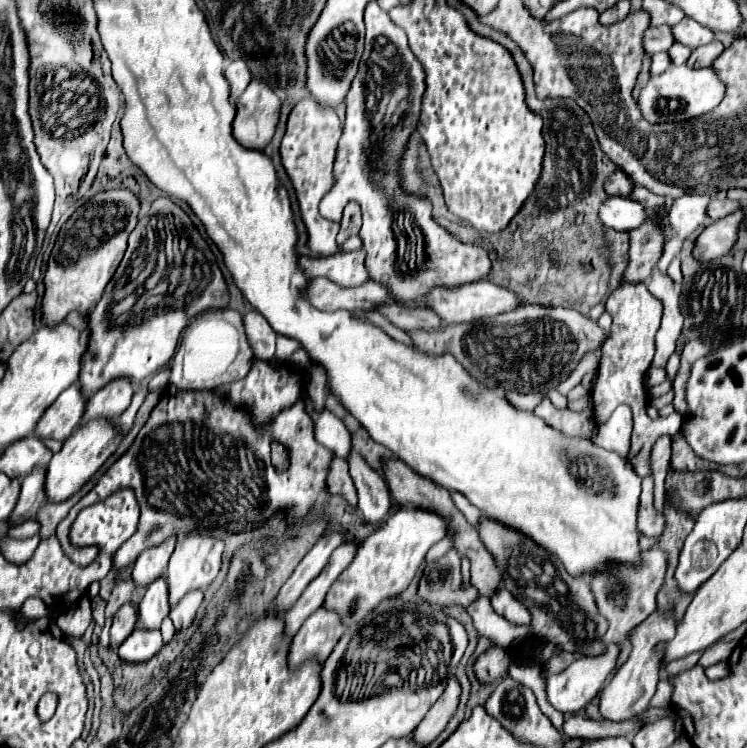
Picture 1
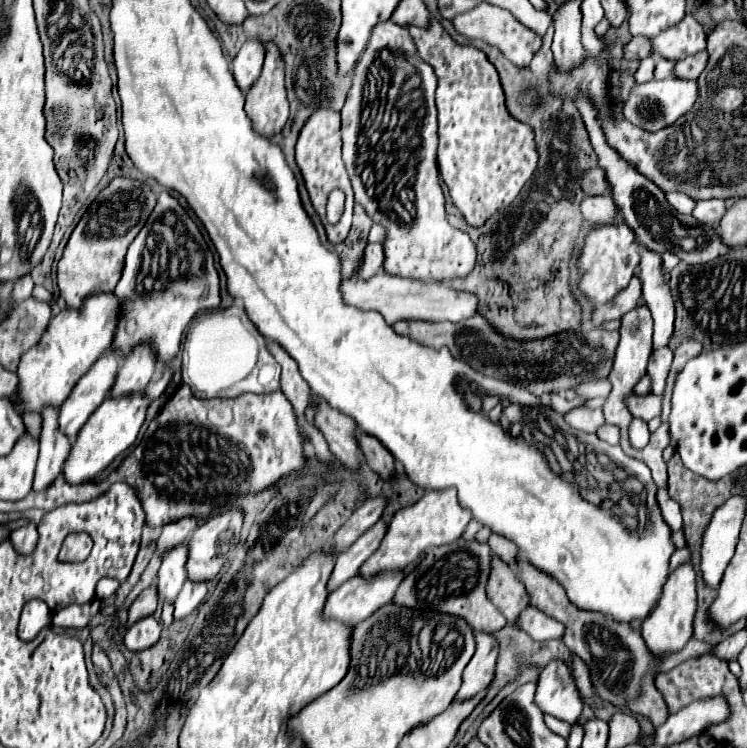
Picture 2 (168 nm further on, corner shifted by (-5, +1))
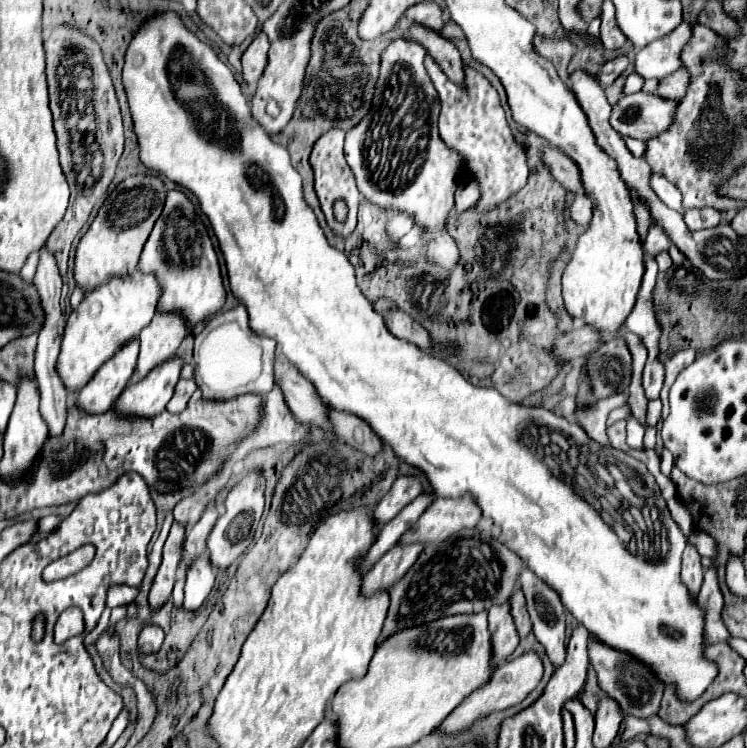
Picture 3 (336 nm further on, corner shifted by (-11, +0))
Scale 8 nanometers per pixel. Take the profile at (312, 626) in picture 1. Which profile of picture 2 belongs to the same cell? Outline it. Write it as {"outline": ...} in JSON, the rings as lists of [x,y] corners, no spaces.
{"outline":[[[403,571],[379,573],[371,581],[353,577],[335,589],[323,607],[323,617],[341,621],[347,627],[355,627],[369,617],[381,605],[389,603],[403,579]]]}

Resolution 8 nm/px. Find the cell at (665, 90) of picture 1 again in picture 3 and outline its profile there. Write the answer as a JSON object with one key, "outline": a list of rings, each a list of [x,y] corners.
{"outline":[[[637,92],[623,96],[613,106],[609,124],[621,136],[647,140],[671,126],[675,106],[677,102],[663,102],[663,98],[655,98],[655,94]]]}

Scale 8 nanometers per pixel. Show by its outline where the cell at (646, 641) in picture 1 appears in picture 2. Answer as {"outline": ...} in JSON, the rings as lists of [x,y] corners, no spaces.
{"outline":[[[683,563],[679,569],[675,569],[671,573],[671,577],[667,579],[667,583],[663,587],[663,593],[659,597],[655,611],[641,625],[641,637],[645,639],[645,645],[653,653],[653,657],[661,657],[661,655],[679,651],[691,639],[695,609],[697,609],[695,571],[689,563]]]}

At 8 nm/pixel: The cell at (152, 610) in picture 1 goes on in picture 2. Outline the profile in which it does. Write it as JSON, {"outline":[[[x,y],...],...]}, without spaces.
{"outline":[[[179,545],[171,549],[157,573],[157,595],[163,603],[173,603],[185,583],[185,557],[187,547]]]}

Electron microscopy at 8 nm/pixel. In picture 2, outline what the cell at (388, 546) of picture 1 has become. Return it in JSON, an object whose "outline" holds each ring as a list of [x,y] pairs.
{"outline":[[[455,489],[425,493],[417,503],[407,505],[393,515],[393,521],[389,523],[389,529],[387,529],[379,549],[361,565],[359,577],[365,577],[369,581],[371,577],[377,577],[383,571],[407,569],[407,567],[415,565],[429,547],[447,545],[447,543],[457,541],[461,537],[461,533],[465,531],[467,523],[471,521],[471,517],[473,515],[469,513],[469,509],[465,509],[459,503]]]}

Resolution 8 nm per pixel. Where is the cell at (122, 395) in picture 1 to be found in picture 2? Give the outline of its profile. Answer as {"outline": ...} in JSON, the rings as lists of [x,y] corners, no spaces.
{"outline":[[[139,345],[131,349],[117,371],[117,379],[109,391],[109,397],[115,399],[145,389],[153,377],[155,363],[157,359],[151,345]]]}

